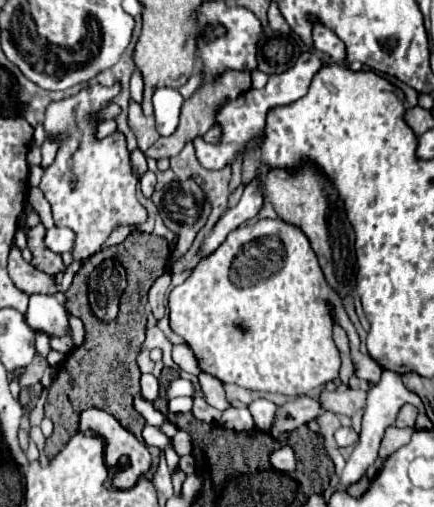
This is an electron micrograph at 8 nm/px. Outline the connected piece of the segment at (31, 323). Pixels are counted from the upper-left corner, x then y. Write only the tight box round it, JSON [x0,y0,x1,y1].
[24,292,70,337]

